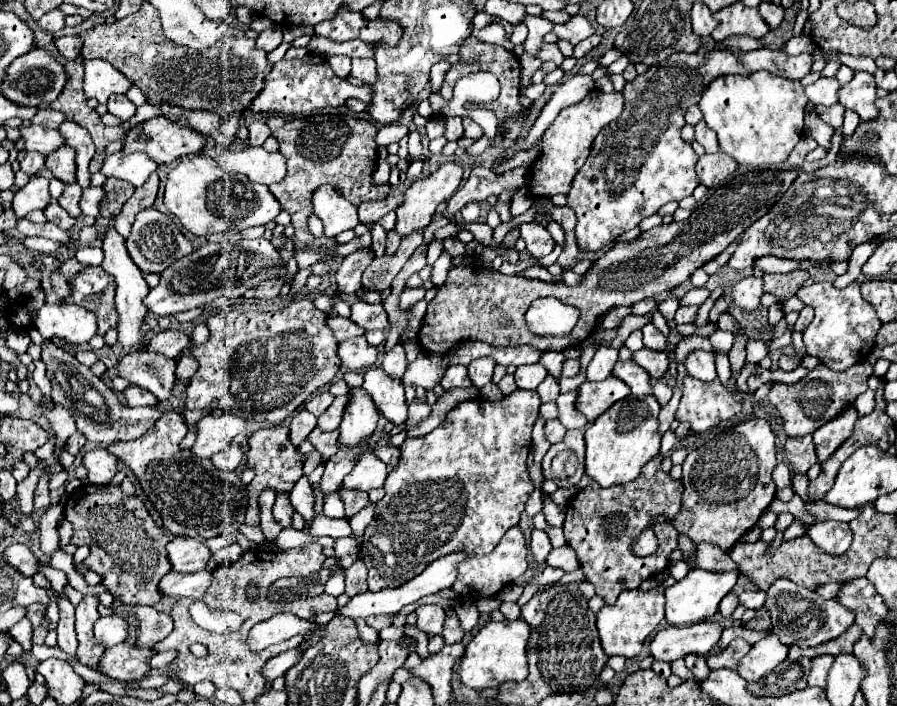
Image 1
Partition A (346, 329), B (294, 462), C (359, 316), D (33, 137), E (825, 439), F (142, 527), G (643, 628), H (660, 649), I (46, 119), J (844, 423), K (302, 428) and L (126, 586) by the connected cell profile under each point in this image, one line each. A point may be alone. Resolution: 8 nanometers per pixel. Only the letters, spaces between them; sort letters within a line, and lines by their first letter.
A
B
C
D
E J
F L
G
H
I
K

